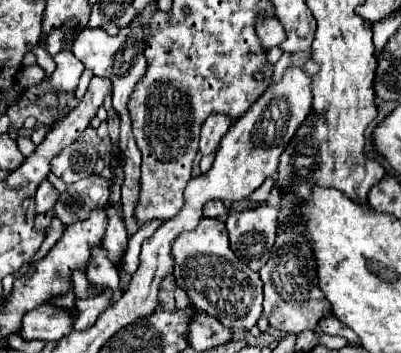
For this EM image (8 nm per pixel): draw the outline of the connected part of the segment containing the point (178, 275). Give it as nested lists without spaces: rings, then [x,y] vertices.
[[[204,218],[192,232],[182,232],[172,242],[172,258],[176,284],[186,290],[196,310],[214,316],[232,330],[250,330],[256,326],[262,316],[262,280],[258,272],[252,272],[248,264],[230,250],[224,222]]]

